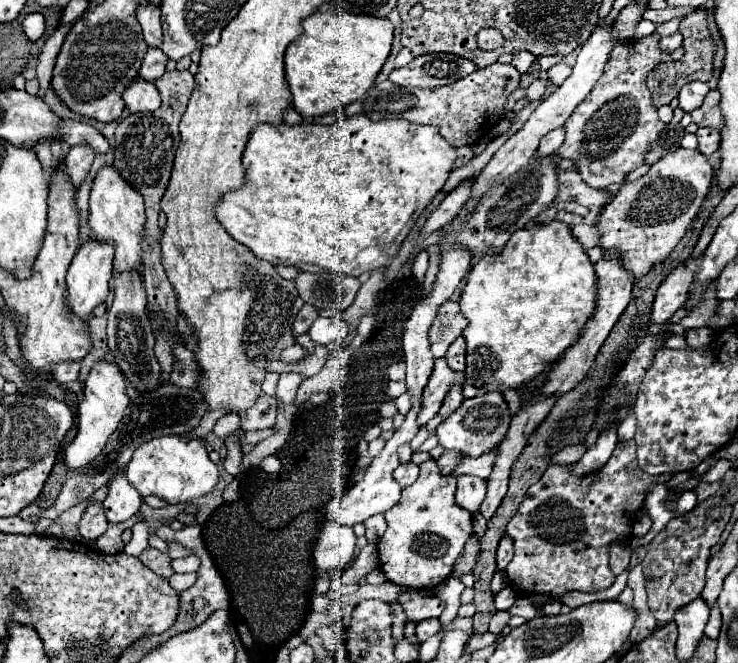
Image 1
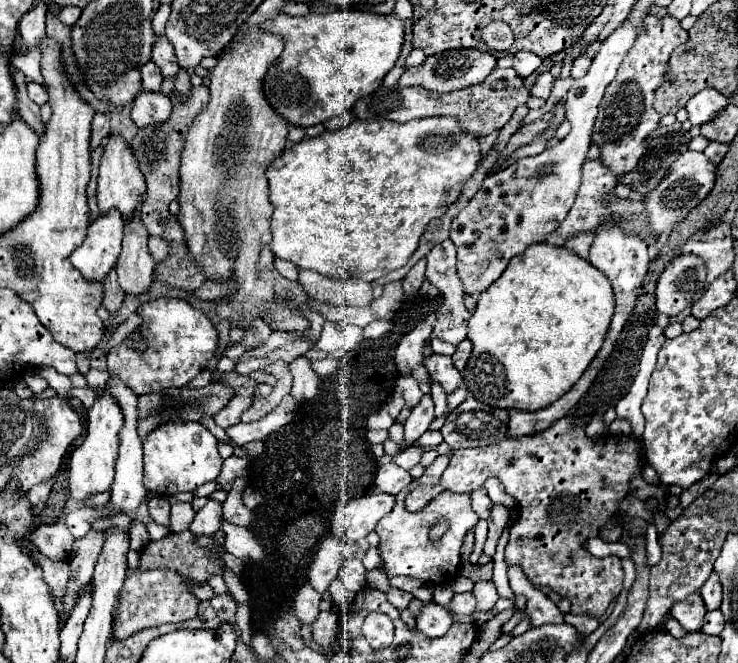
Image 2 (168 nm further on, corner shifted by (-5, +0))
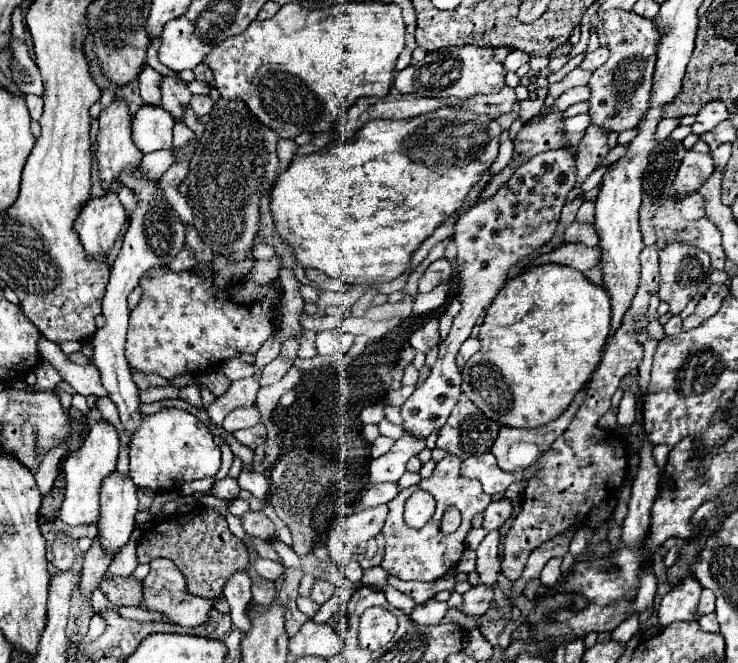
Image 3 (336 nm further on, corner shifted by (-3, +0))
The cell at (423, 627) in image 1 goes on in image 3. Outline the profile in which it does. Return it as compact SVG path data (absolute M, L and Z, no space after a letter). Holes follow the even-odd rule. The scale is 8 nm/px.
M427 599L425 603L417 605L411 613L411 619L419 625L439 625L441 619L447 613L447 603L441 603L437 599Z

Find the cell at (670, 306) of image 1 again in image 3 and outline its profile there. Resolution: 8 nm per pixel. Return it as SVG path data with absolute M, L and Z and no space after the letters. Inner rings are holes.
M673 241L673 243L667 243L659 251L659 265L661 265L659 297L661 297L661 301L669 303L669 311L673 315L679 315L687 307L687 303L695 297L699 283L705 281L705 277L709 273L709 255L693 245Z

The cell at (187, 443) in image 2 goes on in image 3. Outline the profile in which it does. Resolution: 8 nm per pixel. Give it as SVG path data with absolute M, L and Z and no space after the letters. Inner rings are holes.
M165 407L153 415L143 415L131 439L131 477L137 487L169 491L187 481L213 477L221 467L221 451L209 429L189 411Z

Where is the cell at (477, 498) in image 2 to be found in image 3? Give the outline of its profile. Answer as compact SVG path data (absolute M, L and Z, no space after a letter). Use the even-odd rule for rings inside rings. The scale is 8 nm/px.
M509 499L497 501L497 503L489 503L489 507L483 513L483 529L493 531L493 529L501 529L505 525L505 521L513 515L513 505Z

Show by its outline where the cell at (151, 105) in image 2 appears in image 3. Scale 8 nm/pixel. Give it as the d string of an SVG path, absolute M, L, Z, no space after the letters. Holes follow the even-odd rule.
M141 105L133 117L133 141L141 153L169 149L173 141L173 117L153 105Z

